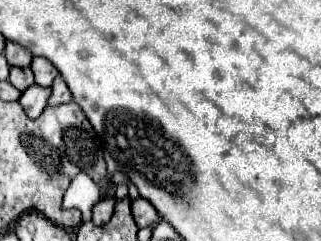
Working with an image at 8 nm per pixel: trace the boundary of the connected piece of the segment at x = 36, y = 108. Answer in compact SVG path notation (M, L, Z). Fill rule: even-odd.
M31 86L31 88L27 88L21 94L21 98L19 98L25 114L29 118L37 118L43 112L43 108L47 106L49 94L51 94L51 88L43 88L43 86Z

